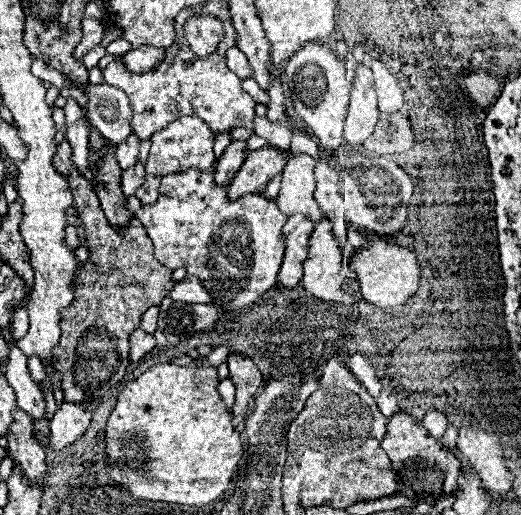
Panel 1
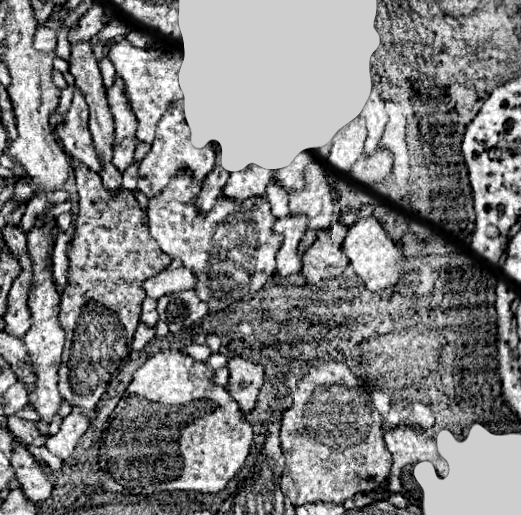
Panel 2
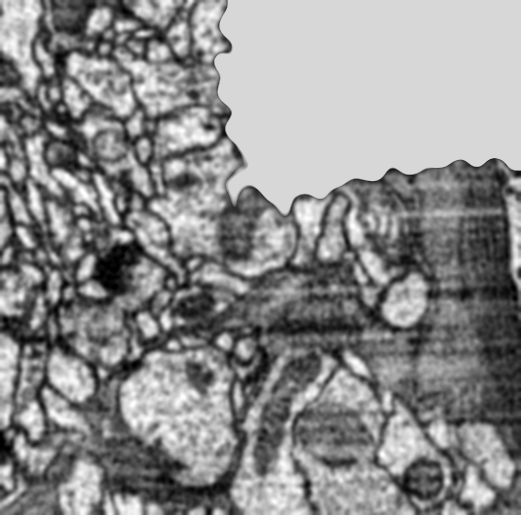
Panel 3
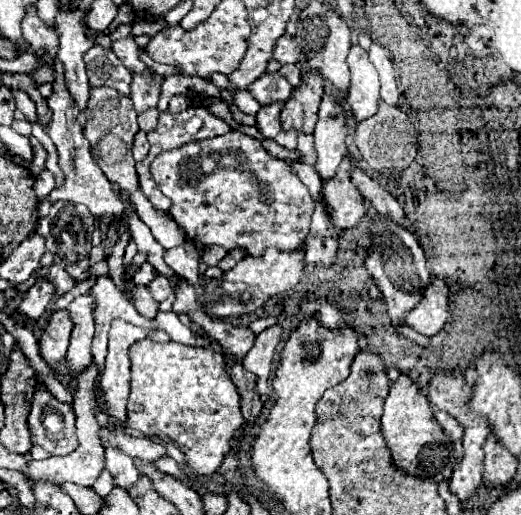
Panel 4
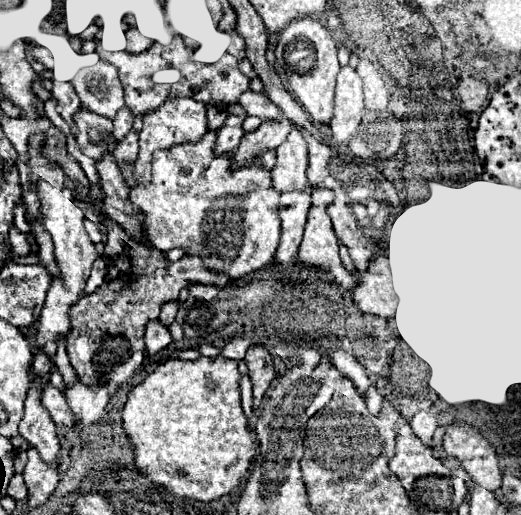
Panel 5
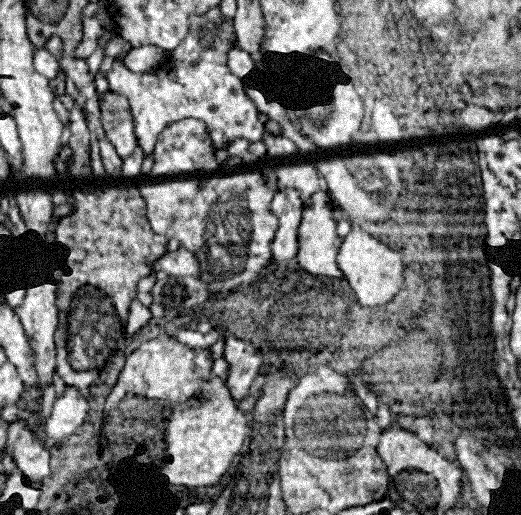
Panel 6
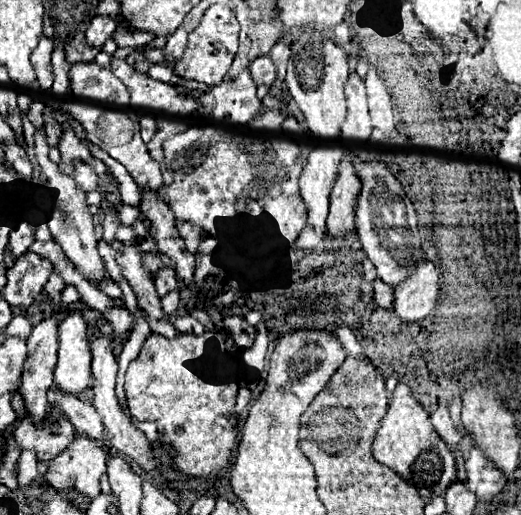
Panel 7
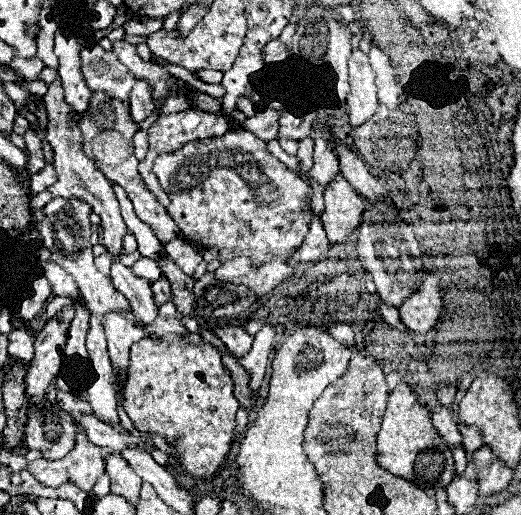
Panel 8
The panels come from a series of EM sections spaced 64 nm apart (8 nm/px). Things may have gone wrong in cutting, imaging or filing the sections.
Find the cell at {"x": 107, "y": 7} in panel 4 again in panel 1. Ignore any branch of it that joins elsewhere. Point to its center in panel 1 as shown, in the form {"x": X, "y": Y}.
{"x": 93, "y": 31}

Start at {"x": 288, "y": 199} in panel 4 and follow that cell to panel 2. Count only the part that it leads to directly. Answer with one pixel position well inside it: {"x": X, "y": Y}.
{"x": 232, "y": 249}

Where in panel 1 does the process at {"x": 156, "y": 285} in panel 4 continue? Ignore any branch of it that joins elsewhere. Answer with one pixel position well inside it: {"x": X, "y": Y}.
{"x": 149, "y": 323}

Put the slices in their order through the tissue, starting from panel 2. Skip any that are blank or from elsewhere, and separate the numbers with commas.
2, 6, 1, 5, 3, 7, 8, 4

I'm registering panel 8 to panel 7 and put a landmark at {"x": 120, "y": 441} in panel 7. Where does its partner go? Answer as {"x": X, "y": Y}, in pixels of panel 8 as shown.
{"x": 119, "y": 446}

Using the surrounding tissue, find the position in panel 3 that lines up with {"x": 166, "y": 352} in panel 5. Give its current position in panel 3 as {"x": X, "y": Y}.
{"x": 154, "y": 344}

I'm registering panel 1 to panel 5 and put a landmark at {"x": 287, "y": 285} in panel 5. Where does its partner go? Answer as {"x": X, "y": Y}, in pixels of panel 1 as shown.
{"x": 296, "y": 306}

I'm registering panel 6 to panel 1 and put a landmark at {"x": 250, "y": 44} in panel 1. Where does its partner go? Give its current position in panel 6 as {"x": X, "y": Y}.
{"x": 256, "y": 46}

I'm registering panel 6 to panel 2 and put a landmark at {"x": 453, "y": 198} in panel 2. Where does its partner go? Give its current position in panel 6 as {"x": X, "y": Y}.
{"x": 458, "y": 180}

